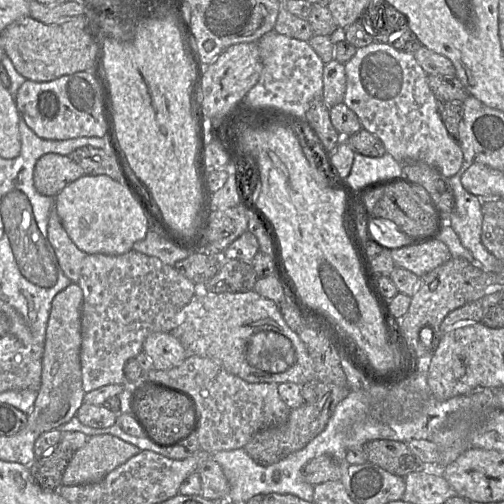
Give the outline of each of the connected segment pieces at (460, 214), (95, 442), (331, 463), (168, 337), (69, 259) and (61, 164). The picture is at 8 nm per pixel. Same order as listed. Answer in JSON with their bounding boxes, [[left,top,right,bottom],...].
[[447,161,500,273],[62,435,141,486],[302,454,349,484],[143,332,187,370],[47,200,86,284],[33,153,84,198]]

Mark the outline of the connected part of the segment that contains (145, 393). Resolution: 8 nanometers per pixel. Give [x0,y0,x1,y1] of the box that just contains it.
[134,387,193,445]

